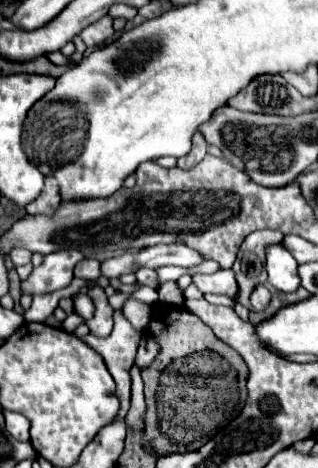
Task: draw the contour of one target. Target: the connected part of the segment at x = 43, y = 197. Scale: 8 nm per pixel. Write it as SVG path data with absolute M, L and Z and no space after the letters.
M46 178L46 186L44 186L44 192L40 194L38 202L32 202L32 206L28 206L28 214L54 214L60 204L62 204L62 198L58 192L58 182L54 178Z

